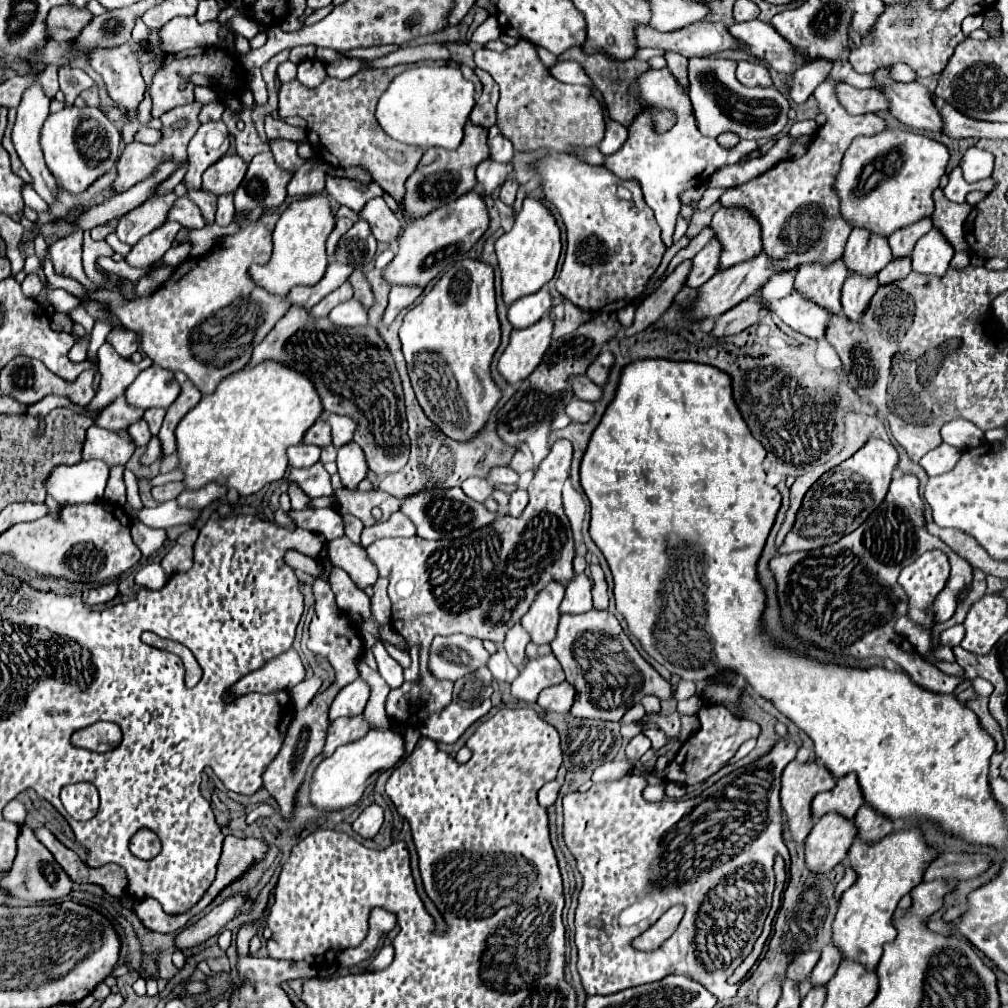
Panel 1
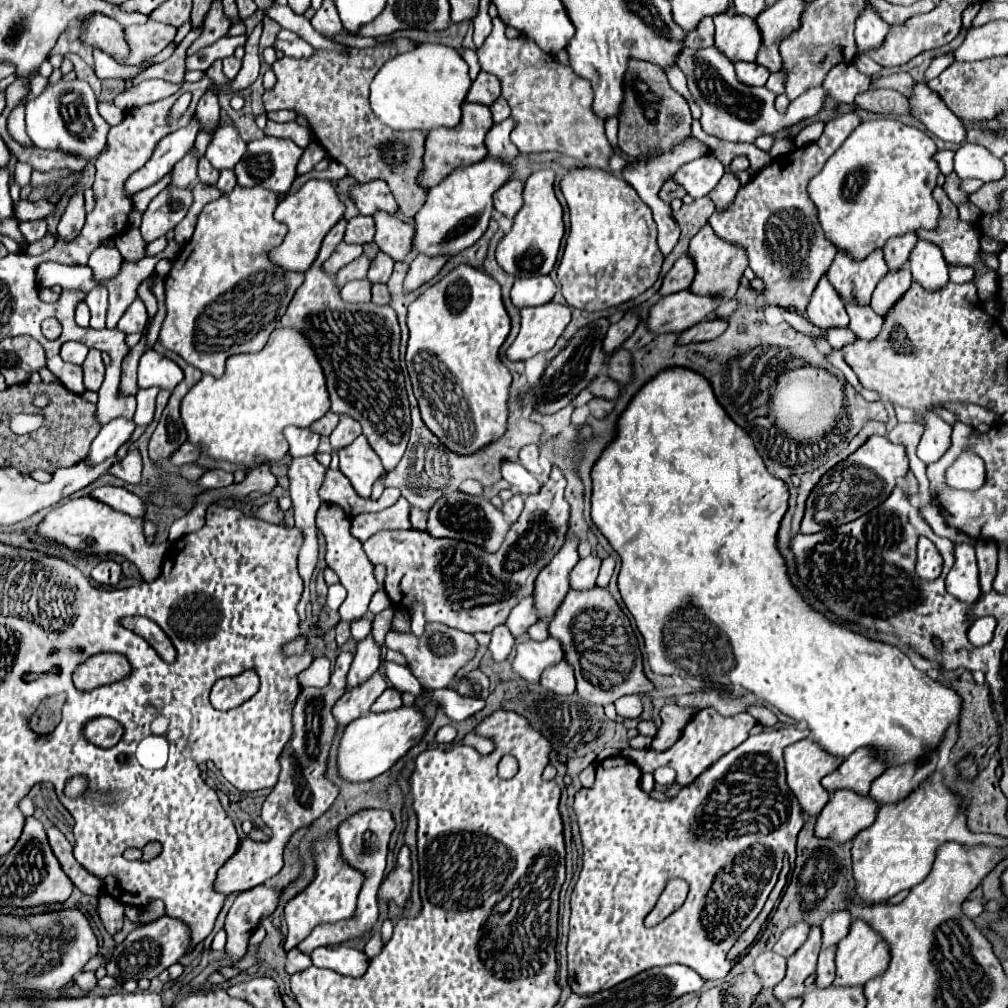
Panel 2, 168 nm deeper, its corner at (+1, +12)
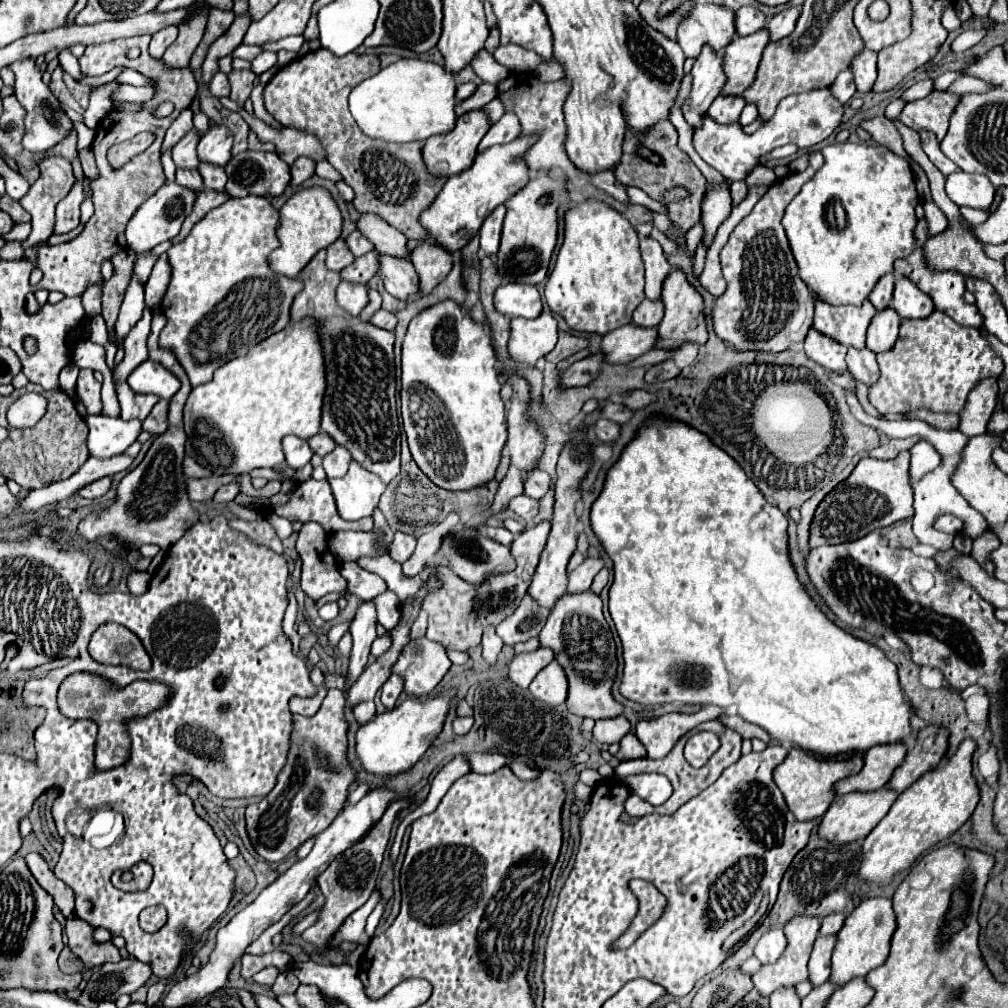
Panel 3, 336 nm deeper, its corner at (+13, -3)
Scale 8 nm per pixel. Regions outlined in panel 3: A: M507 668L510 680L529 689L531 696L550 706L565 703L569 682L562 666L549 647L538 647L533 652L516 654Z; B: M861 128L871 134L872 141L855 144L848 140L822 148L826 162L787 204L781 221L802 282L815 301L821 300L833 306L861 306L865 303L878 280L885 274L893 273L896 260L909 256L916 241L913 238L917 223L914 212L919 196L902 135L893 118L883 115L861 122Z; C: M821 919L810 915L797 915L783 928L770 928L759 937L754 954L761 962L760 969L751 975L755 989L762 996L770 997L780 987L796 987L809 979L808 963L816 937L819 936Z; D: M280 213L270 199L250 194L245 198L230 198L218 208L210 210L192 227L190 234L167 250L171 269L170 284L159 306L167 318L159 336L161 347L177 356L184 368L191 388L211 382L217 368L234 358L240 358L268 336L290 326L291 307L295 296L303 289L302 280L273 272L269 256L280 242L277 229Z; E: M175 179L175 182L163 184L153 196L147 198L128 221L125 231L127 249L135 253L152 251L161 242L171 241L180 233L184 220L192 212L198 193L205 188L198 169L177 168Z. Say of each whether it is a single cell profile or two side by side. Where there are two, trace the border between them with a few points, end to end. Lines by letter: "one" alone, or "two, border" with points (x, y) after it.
A: two, border (554, 659), (531, 680), (529, 688)
B: two, border (871, 141), (888, 147), (908, 163)
C: two, border (783, 928), (782, 931), (786, 943), (781, 954), (772, 962), (761, 964)
D: one
E: two, border (175, 182), (189, 187), (197, 193)

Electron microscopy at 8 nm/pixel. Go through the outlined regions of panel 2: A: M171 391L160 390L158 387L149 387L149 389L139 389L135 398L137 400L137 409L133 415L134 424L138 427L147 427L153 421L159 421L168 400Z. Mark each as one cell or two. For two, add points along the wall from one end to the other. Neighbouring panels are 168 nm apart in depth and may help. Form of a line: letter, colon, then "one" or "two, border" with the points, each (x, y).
A: two, border (161, 390), (154, 399), (153, 420)

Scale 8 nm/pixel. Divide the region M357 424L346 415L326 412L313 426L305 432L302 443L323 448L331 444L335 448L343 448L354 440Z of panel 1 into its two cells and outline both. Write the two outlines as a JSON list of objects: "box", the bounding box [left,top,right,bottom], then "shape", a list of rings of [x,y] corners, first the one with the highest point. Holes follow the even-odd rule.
[{"box":[323,412,357,448],"shape":[[[326,412],[323,419],[331,426],[332,444],[335,448],[343,448],[343,445],[353,442],[357,424],[351,417]]]},{"box":[302,417,332,448],"shape":[[[320,417],[313,426],[305,432],[302,443],[307,445],[315,445],[323,448],[332,444],[331,426],[327,424],[327,420]]]}]

